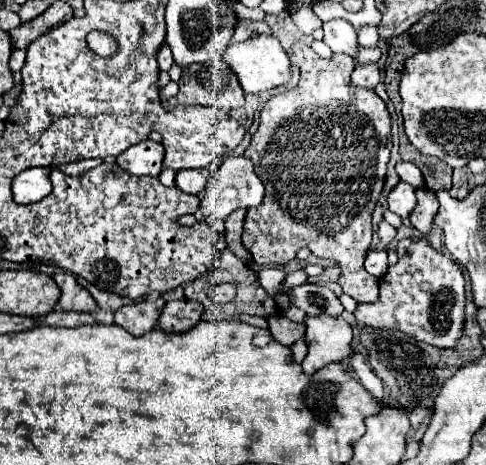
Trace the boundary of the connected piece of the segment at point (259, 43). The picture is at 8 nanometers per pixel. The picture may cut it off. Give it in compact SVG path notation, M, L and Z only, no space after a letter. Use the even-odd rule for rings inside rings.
M260 35L254 41L242 41L242 43L230 45L224 53L224 61L238 75L238 81L240 81L242 89L246 93L252 93L252 95L258 95L262 91L286 85L290 81L290 75L292 75L288 53L280 45L280 41L272 35Z

